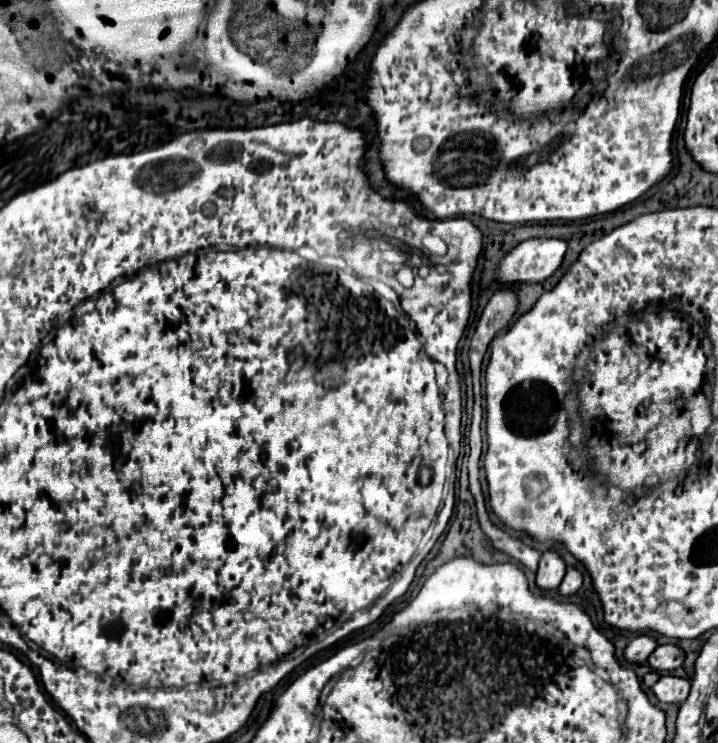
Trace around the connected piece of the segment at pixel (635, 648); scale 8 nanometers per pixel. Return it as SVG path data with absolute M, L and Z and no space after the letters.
M642 634L642 636L636 636L624 650L624 656L628 658L628 662L646 662L648 656L654 652L654 648L658 646L656 638L648 636L648 634Z

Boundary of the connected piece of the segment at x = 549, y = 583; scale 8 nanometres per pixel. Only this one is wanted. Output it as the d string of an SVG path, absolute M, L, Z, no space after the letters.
M548 550L540 558L540 572L536 572L536 584L542 588L558 588L566 574L566 562L554 550Z

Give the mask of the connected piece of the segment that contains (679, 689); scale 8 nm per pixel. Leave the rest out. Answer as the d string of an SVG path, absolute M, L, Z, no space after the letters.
M662 676L652 690L660 702L684 702L690 692L690 682L678 676Z

